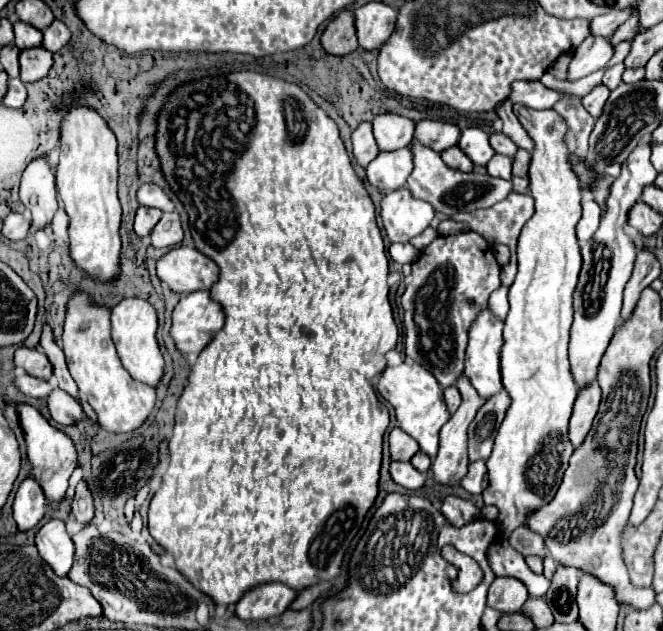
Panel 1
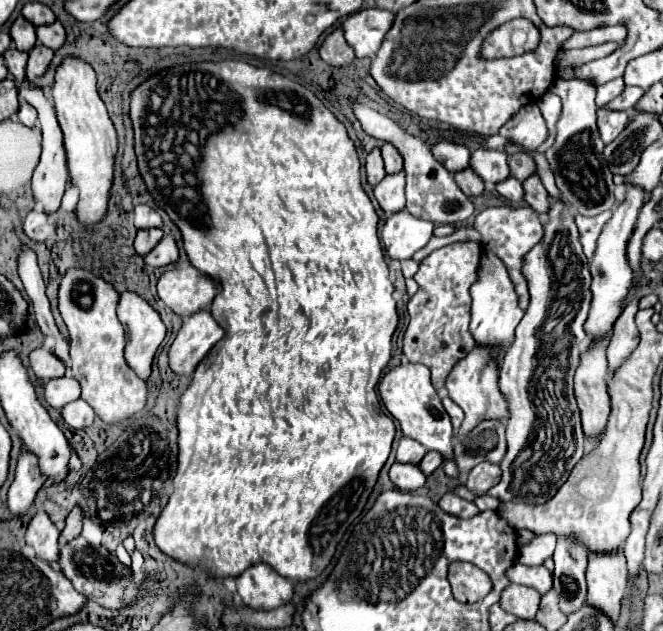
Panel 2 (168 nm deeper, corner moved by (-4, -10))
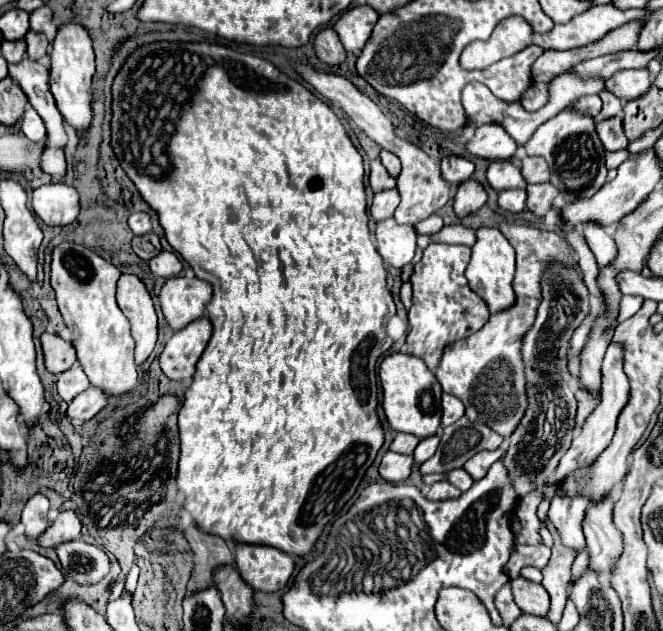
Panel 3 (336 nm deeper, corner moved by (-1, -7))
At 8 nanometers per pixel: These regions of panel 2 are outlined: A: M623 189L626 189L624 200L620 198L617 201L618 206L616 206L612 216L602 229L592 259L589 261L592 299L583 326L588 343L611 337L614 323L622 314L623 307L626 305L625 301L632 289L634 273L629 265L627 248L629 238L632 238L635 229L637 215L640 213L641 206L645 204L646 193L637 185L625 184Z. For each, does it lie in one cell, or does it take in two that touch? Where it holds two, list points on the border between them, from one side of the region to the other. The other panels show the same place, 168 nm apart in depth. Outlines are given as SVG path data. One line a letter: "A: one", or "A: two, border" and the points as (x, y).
A: one

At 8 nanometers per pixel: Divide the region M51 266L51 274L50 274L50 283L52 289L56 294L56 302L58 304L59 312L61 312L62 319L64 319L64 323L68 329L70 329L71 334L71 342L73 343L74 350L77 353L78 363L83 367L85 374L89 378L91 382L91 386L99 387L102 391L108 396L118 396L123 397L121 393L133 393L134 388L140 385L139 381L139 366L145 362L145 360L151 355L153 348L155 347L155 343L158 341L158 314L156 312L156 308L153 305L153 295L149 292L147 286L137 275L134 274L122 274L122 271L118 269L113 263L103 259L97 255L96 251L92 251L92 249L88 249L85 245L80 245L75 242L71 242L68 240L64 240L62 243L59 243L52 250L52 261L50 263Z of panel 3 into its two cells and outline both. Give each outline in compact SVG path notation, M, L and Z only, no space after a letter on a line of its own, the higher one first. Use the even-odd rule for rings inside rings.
M68 240L54 247L50 266L50 283L56 294L59 312L73 335L71 342L76 350L78 363L83 367L91 386L99 387L108 396L121 398L123 397L121 393L127 391L133 393L134 388L140 385L139 367L134 361L135 341L131 336L130 321L121 312L116 301L116 286L122 271L110 261L97 255L96 251Z
M121 274L116 286L116 301L130 321L135 341L134 361L138 367L151 355L158 341L158 314L152 297L137 275Z

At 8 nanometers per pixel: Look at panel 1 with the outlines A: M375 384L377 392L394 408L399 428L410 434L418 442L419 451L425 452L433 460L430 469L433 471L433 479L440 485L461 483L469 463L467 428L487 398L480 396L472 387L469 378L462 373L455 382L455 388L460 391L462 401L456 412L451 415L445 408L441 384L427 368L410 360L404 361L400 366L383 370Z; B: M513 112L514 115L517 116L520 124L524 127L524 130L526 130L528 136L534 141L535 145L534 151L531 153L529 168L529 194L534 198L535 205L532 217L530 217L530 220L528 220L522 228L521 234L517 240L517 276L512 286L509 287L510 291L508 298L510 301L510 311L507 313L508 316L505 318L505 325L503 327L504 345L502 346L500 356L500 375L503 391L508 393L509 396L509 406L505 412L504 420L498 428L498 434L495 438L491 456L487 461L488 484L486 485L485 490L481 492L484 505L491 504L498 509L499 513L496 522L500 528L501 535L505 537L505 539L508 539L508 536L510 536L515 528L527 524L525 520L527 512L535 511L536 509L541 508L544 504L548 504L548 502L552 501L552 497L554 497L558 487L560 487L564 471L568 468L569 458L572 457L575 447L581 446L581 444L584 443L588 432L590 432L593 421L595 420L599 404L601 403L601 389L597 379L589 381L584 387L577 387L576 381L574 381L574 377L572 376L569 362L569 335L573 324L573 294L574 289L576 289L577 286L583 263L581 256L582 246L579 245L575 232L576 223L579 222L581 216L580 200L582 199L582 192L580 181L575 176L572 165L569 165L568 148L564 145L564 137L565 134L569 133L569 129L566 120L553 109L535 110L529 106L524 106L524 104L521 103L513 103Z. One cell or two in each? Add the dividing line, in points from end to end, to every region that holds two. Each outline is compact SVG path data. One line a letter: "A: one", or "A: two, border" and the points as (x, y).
A: two, border (450, 414), (439, 429), (438, 451), (433, 460)
B: two, border (579, 387), (568, 421), (568, 438), (575, 446)

